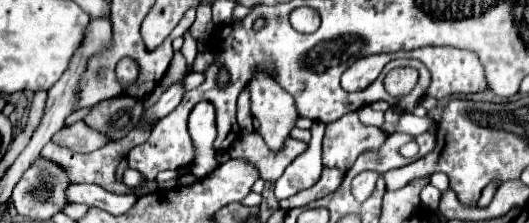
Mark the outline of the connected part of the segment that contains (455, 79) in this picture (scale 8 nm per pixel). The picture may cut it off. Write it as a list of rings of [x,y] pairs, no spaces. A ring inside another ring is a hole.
[[[426,46],[426,48],[412,50],[412,52],[392,52],[392,56],[394,58],[416,58],[416,60],[426,64],[426,68],[430,70],[430,78],[432,78],[432,82],[426,90],[426,96],[444,98],[444,96],[452,96],[452,94],[482,92],[488,88],[484,68],[482,68],[482,64],[474,52],[458,50],[458,48],[446,48],[446,46],[444,48],[442,46]]]

